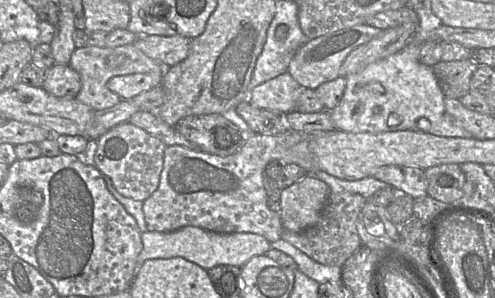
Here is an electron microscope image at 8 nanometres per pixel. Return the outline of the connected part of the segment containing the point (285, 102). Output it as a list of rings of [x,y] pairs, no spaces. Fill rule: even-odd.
[[[287,72],[252,89],[248,101],[255,107],[288,114],[296,111],[296,101],[301,85]]]

